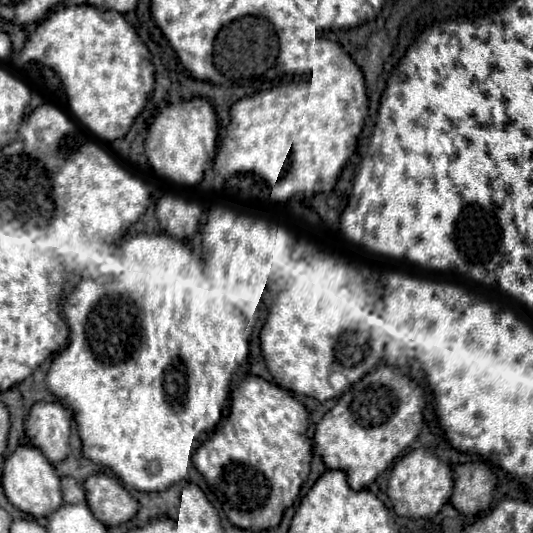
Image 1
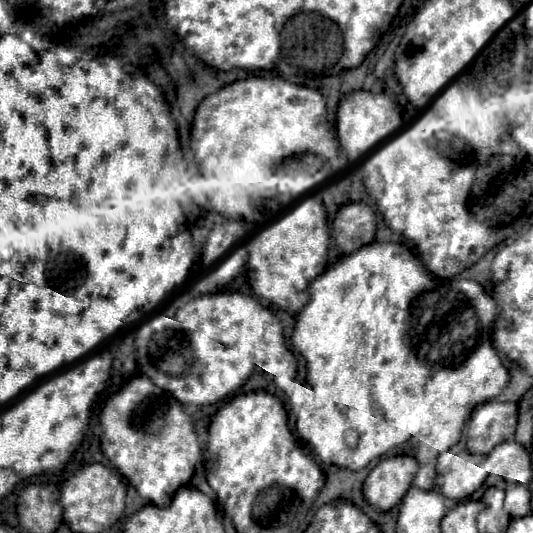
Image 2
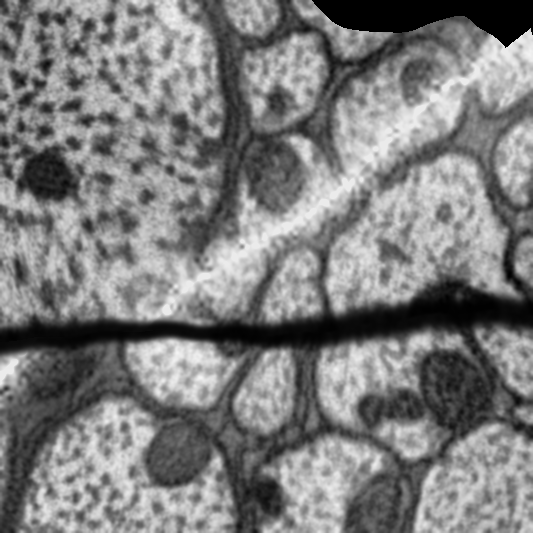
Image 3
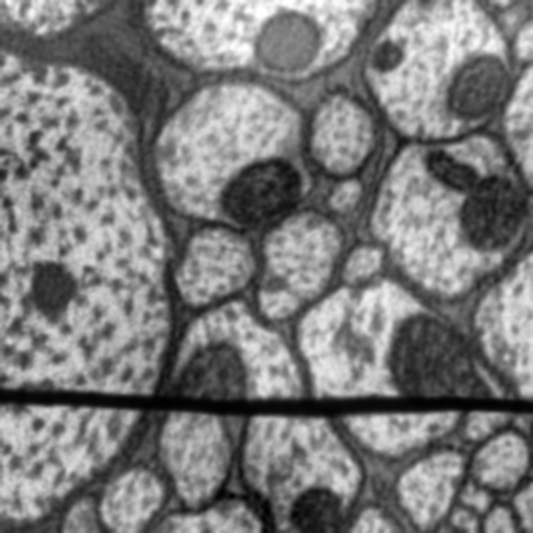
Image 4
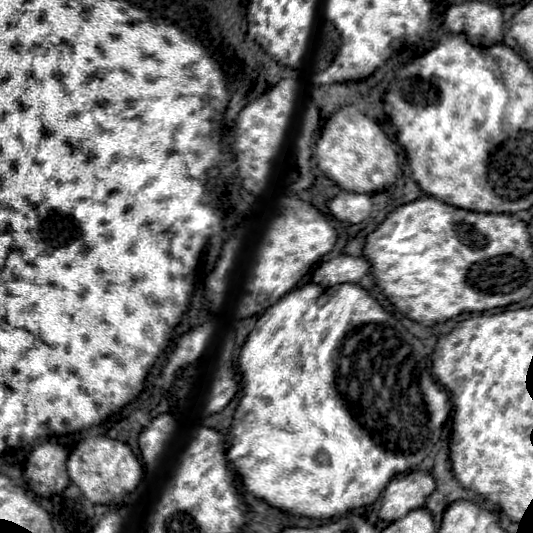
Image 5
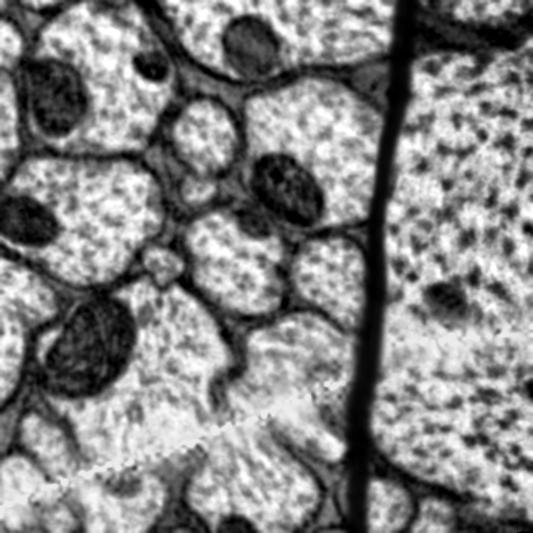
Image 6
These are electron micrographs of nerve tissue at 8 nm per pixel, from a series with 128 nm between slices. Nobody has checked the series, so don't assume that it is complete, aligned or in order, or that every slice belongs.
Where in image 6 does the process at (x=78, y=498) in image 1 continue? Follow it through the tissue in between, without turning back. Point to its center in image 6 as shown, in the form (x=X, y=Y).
(x=59, y=523)

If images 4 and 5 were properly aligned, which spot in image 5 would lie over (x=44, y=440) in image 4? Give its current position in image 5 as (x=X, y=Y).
(x=18, y=379)

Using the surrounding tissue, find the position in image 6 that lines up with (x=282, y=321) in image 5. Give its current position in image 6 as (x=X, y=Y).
(x=191, y=312)

